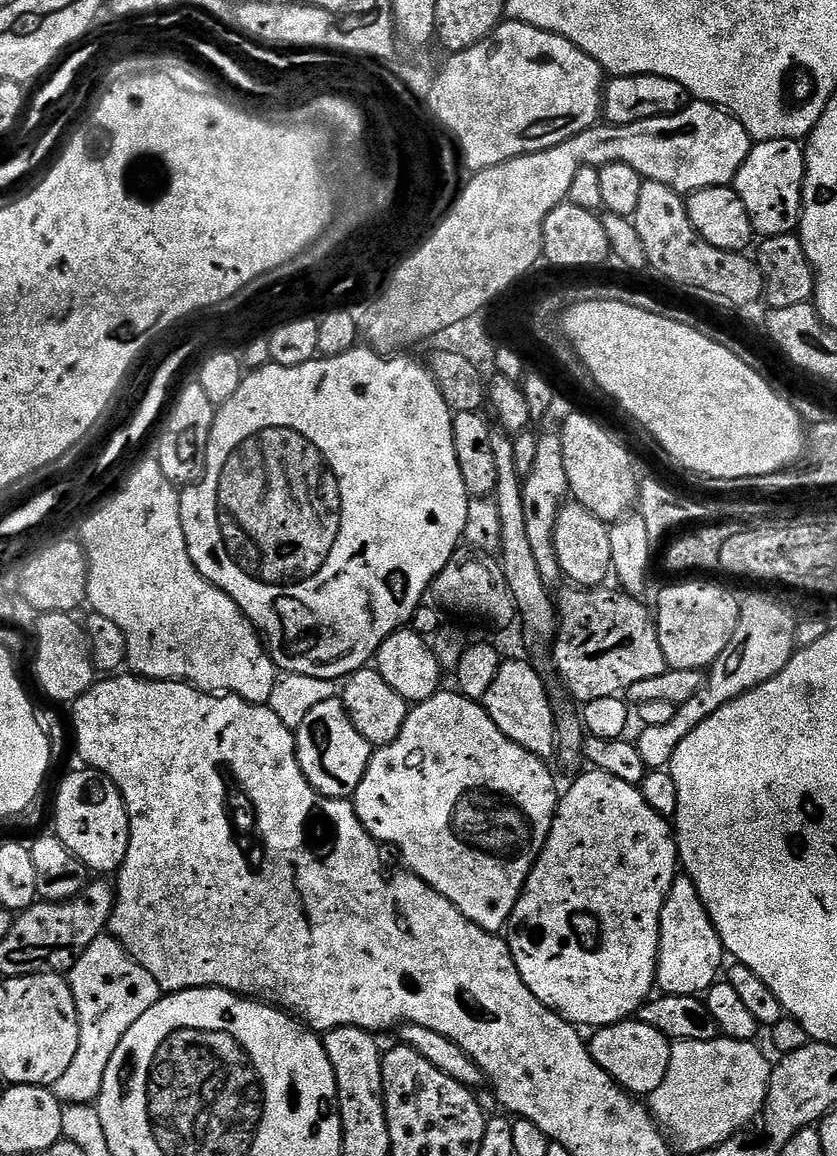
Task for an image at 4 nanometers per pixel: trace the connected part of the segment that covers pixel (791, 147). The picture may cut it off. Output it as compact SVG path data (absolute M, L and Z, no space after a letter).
M762 140L753 143L746 162L738 170L734 187L750 214L757 237L787 236L800 227L800 213L805 211L804 144L798 140Z

